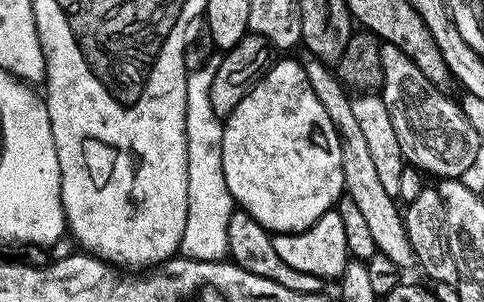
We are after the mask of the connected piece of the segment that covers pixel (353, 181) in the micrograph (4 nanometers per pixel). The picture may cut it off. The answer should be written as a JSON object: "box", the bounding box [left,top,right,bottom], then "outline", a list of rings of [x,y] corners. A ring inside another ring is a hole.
{"box":[301,57,416,269],"outline":[[[306,57],[306,59],[303,58],[301,60],[301,64],[308,73],[308,85],[312,85],[312,93],[316,93],[316,98],[320,100],[320,105],[324,105],[324,113],[328,113],[328,117],[332,117],[334,128],[338,130],[338,140],[342,143],[344,191],[348,198],[356,201],[360,214],[364,216],[372,237],[376,240],[378,254],[396,261],[399,269],[414,267],[416,263],[415,255],[413,247],[409,243],[403,212],[400,210],[395,196],[390,195],[388,189],[384,189],[380,176],[376,174],[368,144],[366,144],[363,133],[356,122],[356,116],[352,113],[351,96],[349,94],[346,95],[348,93],[347,88],[337,74],[327,64],[320,62],[319,59]]]}

